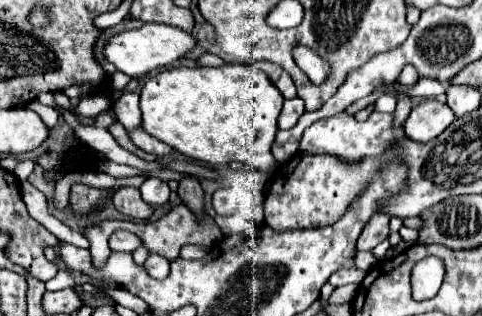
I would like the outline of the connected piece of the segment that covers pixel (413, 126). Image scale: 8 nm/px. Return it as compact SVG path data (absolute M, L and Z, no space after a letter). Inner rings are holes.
M435 99L423 101L411 109L411 113L403 125L403 131L409 139L427 143L427 141L435 139L437 135L441 135L453 123L453 119L455 119L455 115L447 105L441 105Z

